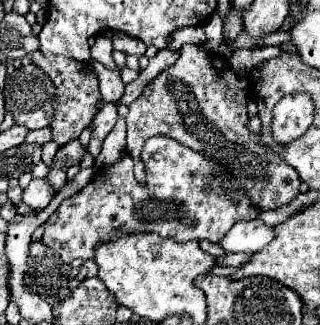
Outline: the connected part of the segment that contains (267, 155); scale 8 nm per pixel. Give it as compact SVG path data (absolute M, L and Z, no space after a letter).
M183 45L181 47L181 55L179 55L177 63L173 67L165 69L153 83L149 83L145 87L141 97L129 105L127 153L135 161L135 177L139 181L143 181L143 177L145 177L143 161L139 159L143 143L153 135L167 135L167 137L173 137L179 143L191 147L193 151L205 153L207 157L213 157L219 163L223 163L233 173L237 183L241 183L247 189L247 195L251 197L251 201L257 207L277 209L281 205L287 205L289 201L293 201L299 195L299 185L301 185L299 175L277 153L267 149L259 141L259 135L255 135L247 129L247 119L249 119L247 117L247 79L237 77L235 73L233 75L229 75L229 73L233 73L233 71L229 71L229 63L221 55L207 53L201 45Z

